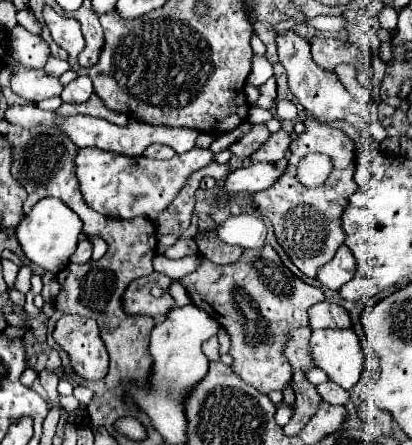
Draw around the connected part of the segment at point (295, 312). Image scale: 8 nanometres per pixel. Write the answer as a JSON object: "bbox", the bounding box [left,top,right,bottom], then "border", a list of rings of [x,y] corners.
{"bbox":[180,244,324,394],"border":[[[268,244],[262,250],[246,250],[242,258],[230,266],[218,266],[204,258],[198,270],[180,278],[180,282],[188,290],[188,296],[192,298],[192,302],[198,308],[206,310],[206,314],[210,314],[228,332],[230,356],[234,360],[230,368],[234,370],[234,374],[238,374],[244,382],[248,382],[262,394],[268,394],[272,390],[284,390],[284,386],[292,380],[292,366],[282,356],[282,346],[286,344],[290,330],[308,326],[308,308],[324,300],[322,290],[294,276]]]}

